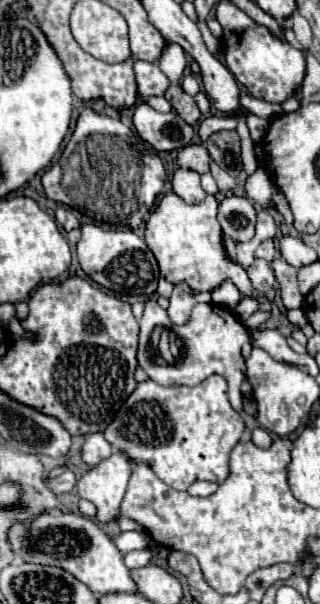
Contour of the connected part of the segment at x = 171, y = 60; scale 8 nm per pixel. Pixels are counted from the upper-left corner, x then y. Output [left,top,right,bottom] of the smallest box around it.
[159,43,185,73]

